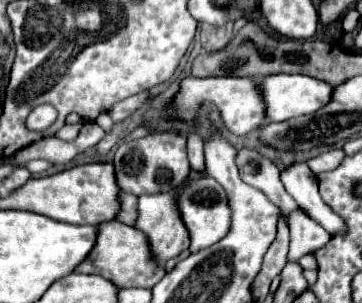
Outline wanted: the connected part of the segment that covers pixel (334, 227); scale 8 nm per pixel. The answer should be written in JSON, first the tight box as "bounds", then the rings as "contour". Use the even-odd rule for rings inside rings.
{"bounds":[281,162,345,234],"contour":[[[293,162],[291,166],[283,168],[281,182],[295,198],[297,206],[303,208],[313,220],[317,220],[329,234],[345,232],[345,222],[323,202],[317,188],[317,176],[309,170],[307,164]]]}

